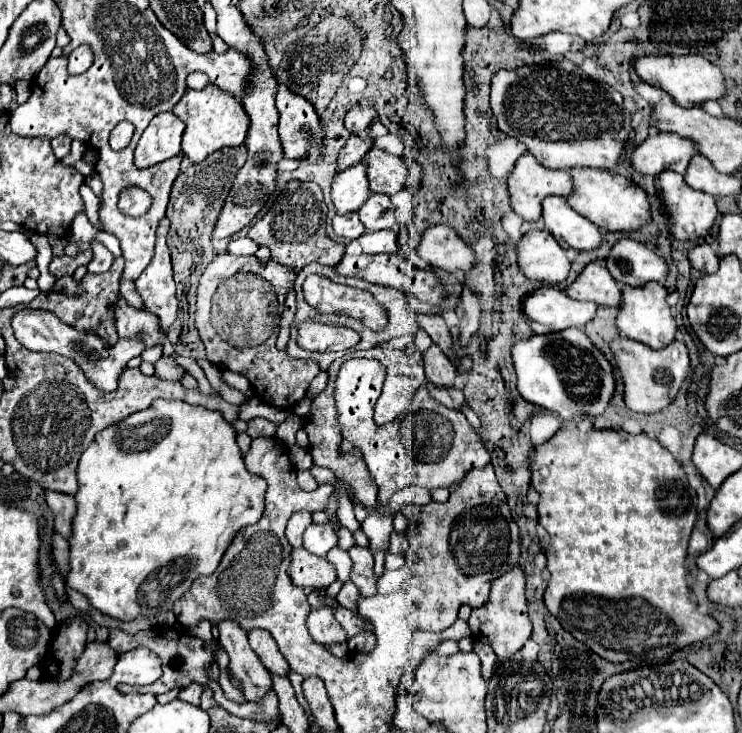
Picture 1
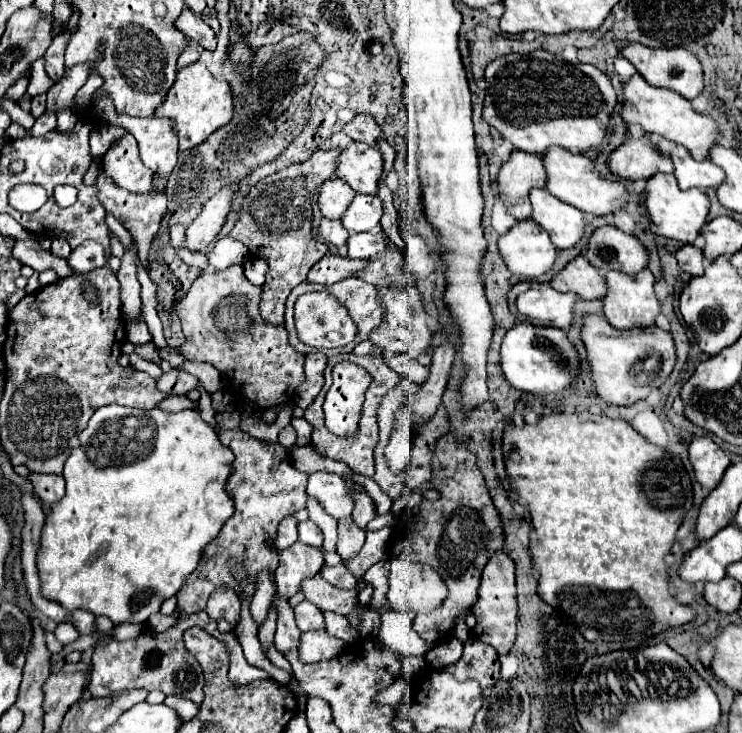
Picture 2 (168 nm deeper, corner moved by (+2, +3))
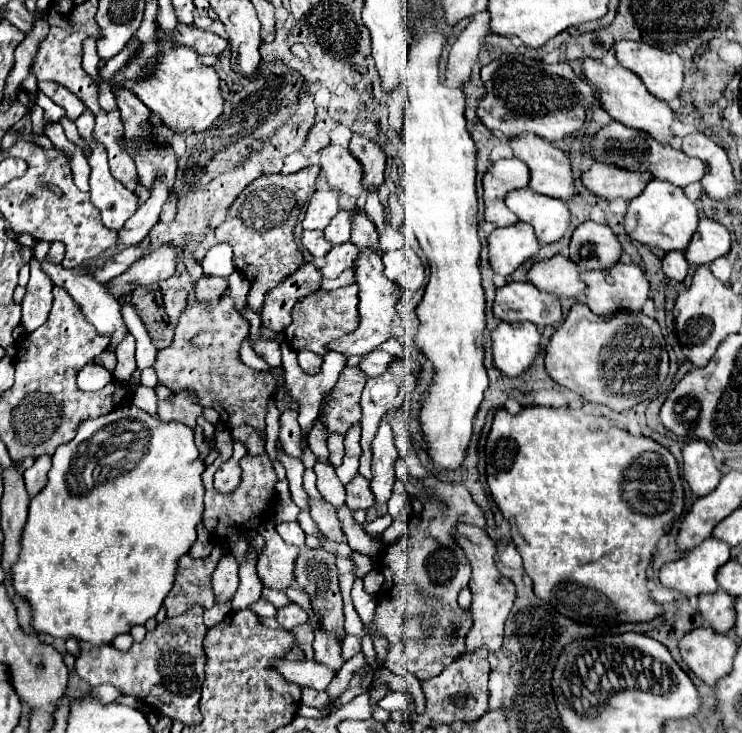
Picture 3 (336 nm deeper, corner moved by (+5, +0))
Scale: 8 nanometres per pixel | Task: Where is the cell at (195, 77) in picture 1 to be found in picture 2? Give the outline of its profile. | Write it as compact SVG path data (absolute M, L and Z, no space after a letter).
M193 45L193 49L185 49L185 51L181 53L181 57L179 57L177 61L177 68L180 69L188 65L193 65L197 59L199 59L199 47Z

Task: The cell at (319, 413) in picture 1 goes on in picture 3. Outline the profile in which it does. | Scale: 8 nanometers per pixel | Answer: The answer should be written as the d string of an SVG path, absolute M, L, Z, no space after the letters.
M358 366L342 370L342 374L334 386L332 398L324 410L324 416L320 418L324 422L324 428L328 434L340 432L344 436L352 424L360 422L360 418L362 418L360 394L362 394L366 380L368 378L360 372Z

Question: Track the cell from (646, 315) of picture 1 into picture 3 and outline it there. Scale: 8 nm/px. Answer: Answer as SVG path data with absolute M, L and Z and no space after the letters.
M620 262L608 268L608 272L582 272L580 278L584 278L584 284L586 284L584 294L586 294L588 308L600 316L610 316L610 314L616 314L618 310L640 312L642 304L650 298L650 284L642 268L636 264Z

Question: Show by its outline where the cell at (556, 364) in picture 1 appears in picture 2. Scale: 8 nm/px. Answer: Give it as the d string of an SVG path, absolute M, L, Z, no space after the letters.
M517 323L507 331L501 345L501 369L507 381L525 393L545 397L545 395L561 395L581 373L581 361L575 345L569 341L565 331L555 327L533 327L531 323Z

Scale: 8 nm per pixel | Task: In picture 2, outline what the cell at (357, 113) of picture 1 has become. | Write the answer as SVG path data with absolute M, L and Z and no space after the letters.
M359 113L355 115L345 127L343 133L349 135L355 141L363 141L369 145L377 145L377 139L381 137L381 127L373 121L371 115L367 113Z

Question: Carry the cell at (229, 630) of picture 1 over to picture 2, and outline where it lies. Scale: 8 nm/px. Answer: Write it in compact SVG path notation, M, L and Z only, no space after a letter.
M231 589L215 591L209 597L205 611L209 613L211 619L215 619L215 621L225 619L231 627L239 627L239 623L241 623L241 601L237 599L237 595Z

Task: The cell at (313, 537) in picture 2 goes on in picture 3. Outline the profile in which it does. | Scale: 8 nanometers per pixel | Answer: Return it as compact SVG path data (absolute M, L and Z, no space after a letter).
M280 522L276 526L276 532L282 536L284 542L294 544L298 548L304 548L304 530L300 528L298 522Z

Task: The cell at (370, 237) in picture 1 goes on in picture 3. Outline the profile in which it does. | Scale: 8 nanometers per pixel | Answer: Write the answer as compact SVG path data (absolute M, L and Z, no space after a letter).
M344 242L340 246L334 246L326 254L326 266L320 270L324 278L338 278L346 268L352 266L354 258L358 254L358 248L352 242Z

